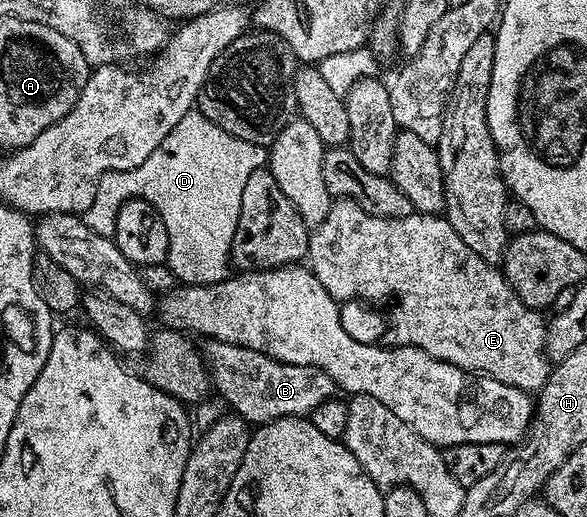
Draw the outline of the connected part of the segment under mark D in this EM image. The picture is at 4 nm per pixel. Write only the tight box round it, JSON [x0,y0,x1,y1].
[82,110,268,278]

